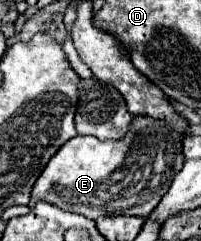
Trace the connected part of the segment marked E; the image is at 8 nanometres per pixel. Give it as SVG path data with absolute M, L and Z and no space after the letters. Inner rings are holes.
M133 115L131 131L127 131L127 135L123 135L121 139L99 141L93 135L75 135L73 139L69 139L69 143L65 143L51 157L51 161L47 163L47 167L43 169L43 173L39 175L39 179L33 185L29 203L33 205L35 201L47 201L63 211L79 213L89 219L97 219L103 215L147 217L153 213L153 207L157 207L157 203L161 201L161 195L167 193L173 175L177 175L177 171L185 163L185 159L181 155L181 141L183 141L183 133L169 127L167 121L145 117L145 115ZM159 157L163 157L167 163L161 173L159 173L159 169L155 171L155 161Z

